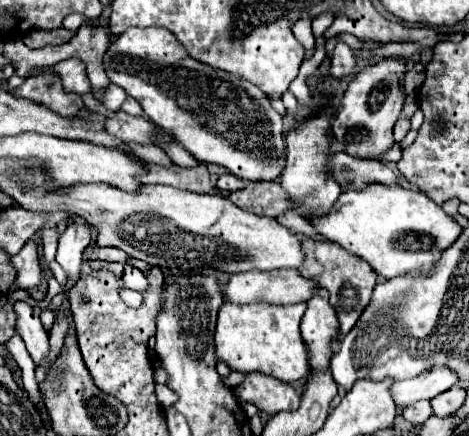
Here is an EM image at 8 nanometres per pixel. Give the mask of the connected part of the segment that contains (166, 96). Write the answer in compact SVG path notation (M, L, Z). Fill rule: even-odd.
M130 27L126 33L122 33L118 37L118 41L110 43L106 55L104 55L104 67L106 67L106 75L110 77L110 81L118 87L122 87L130 97L134 97L142 109L144 109L144 115L158 127L162 127L164 131L168 131L198 163L212 163L212 165L222 165L226 167L232 175L240 177L240 179L246 179L246 181L276 181L280 179L282 171L284 171L284 165L286 165L286 141L284 141L284 129L282 129L282 115L270 105L270 99L250 81L246 81L244 77L240 75L232 75L232 73L226 73L226 71L220 71L220 69L214 69L210 65L204 65L196 59L192 59L186 49L182 47L182 43L168 31L168 29L156 29L156 27L148 27L148 29L140 29L140 27Z

